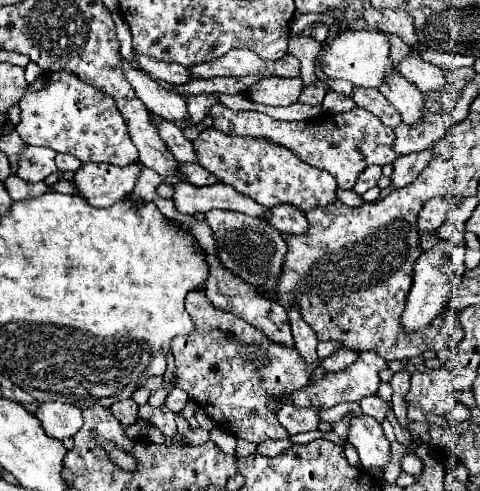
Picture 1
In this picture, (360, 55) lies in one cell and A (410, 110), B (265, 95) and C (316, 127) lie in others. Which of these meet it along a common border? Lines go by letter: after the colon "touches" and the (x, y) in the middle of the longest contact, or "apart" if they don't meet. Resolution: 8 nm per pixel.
A: touches (384, 77)
B: apart
C: apart

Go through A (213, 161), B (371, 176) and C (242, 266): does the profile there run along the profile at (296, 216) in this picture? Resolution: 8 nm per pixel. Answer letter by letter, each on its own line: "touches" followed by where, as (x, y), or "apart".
A: touches (288, 203)
B: apart
C: touches (272, 226)

